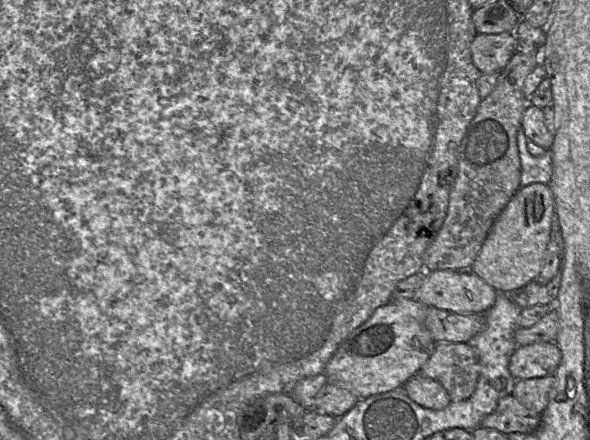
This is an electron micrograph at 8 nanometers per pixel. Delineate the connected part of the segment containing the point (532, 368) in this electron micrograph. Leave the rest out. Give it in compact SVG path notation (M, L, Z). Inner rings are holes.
M555 342L518 346L510 358L509 371L516 380L546 377L555 373L561 358Z

